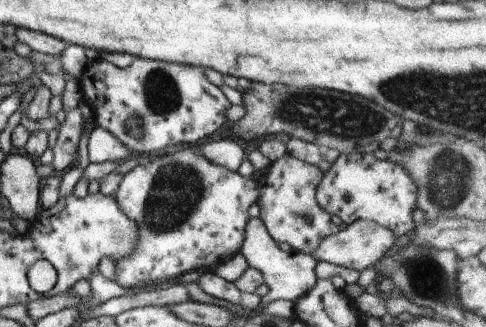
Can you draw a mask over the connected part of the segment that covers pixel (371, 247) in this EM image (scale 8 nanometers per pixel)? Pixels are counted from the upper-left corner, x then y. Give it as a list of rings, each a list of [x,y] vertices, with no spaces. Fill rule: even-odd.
[[[361,220],[347,225],[335,235],[326,237],[311,256],[318,262],[324,261],[361,272],[365,268],[372,268],[396,242],[398,239],[389,229],[369,220]]]

